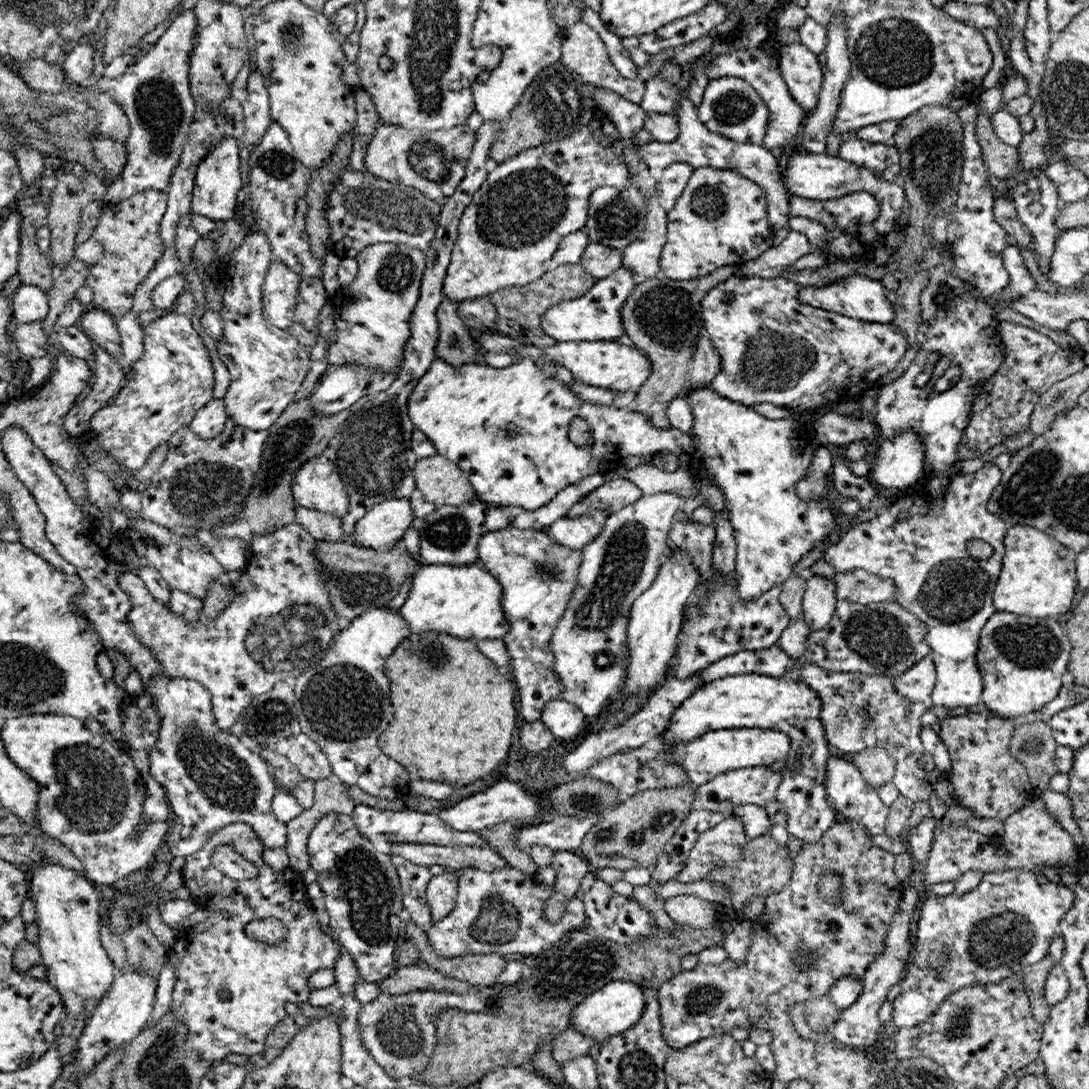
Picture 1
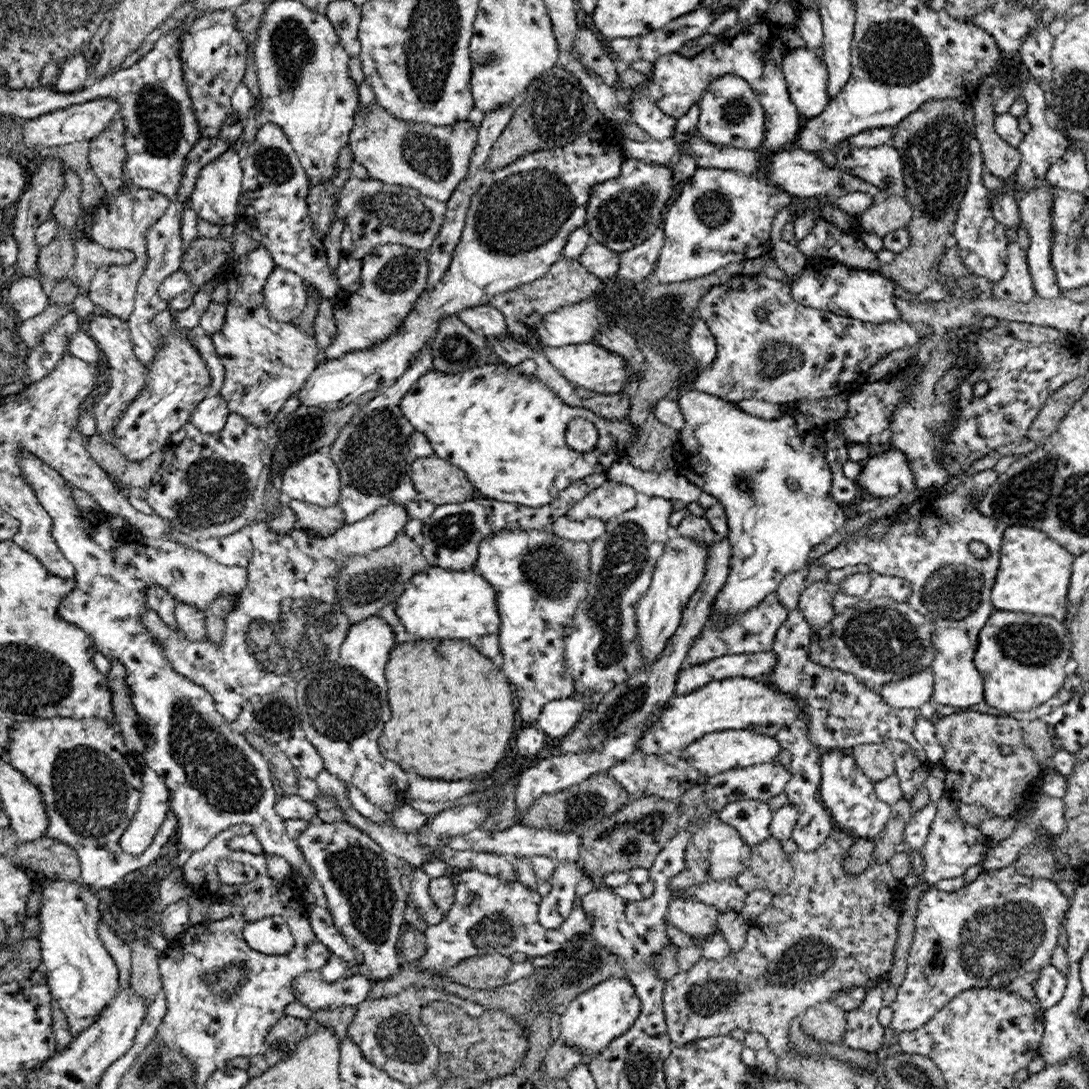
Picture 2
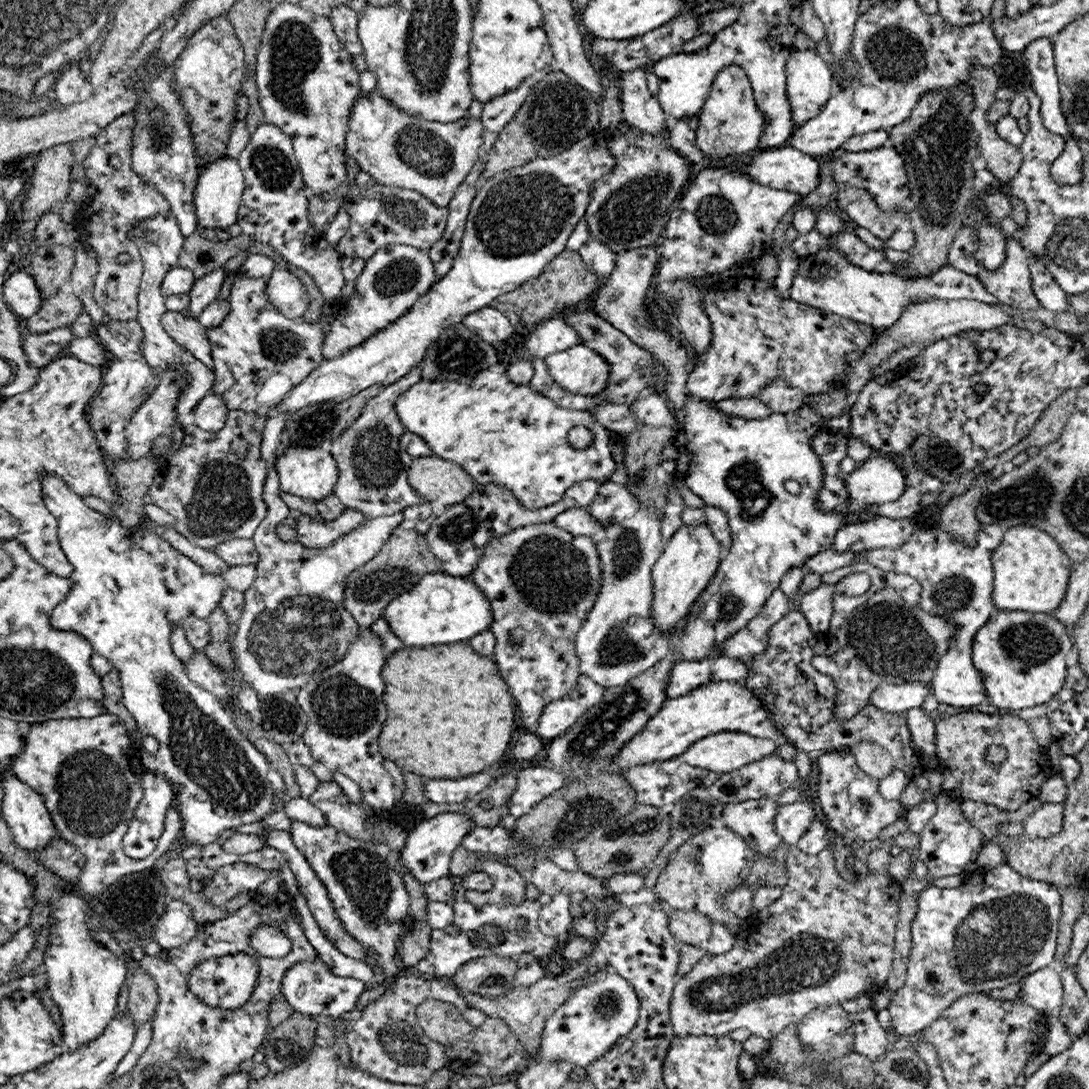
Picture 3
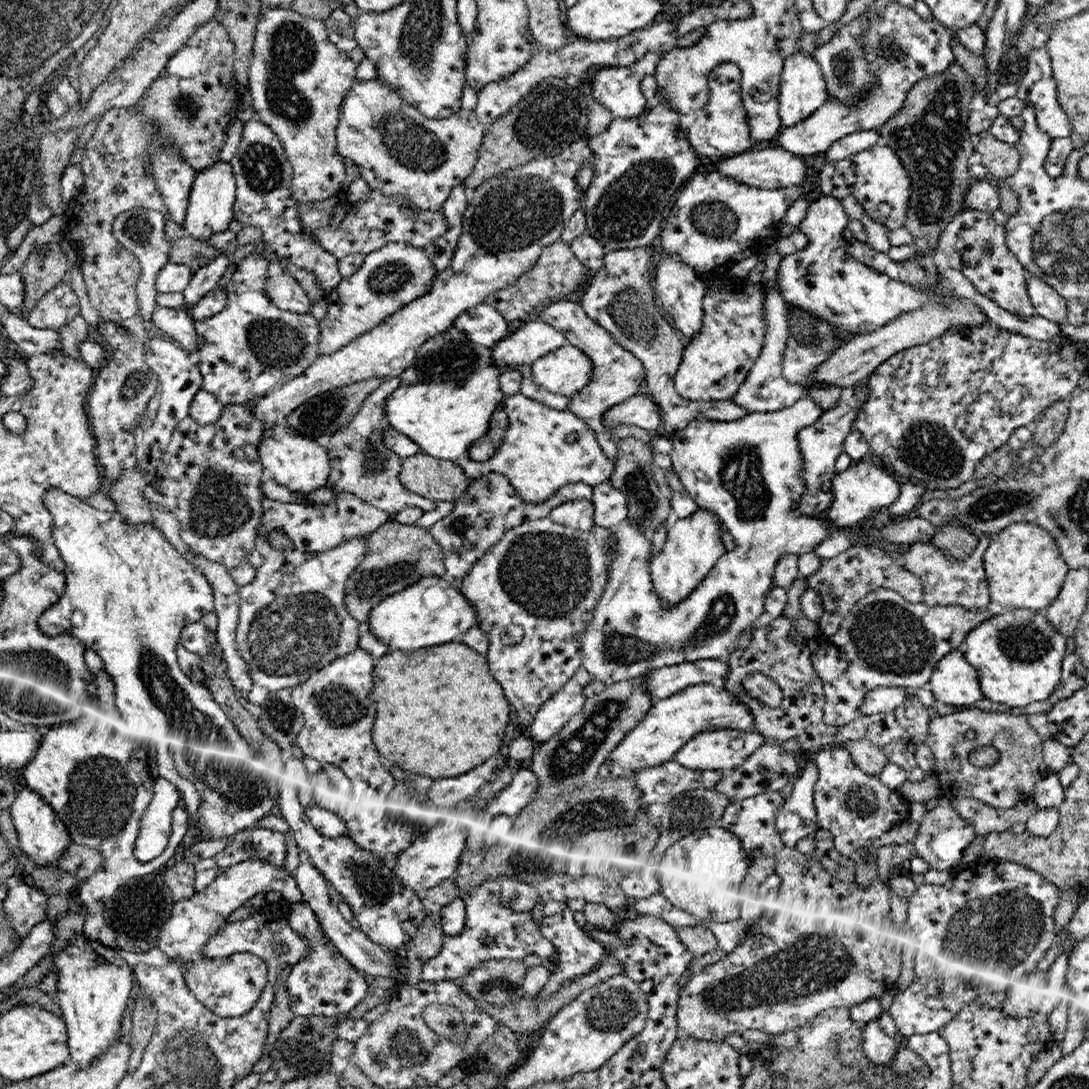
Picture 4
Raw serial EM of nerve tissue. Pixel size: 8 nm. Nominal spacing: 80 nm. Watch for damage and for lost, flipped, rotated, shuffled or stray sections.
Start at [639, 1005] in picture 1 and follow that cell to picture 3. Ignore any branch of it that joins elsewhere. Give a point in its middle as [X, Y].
[599, 1015]

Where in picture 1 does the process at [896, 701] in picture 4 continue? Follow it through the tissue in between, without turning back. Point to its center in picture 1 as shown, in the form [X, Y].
[917, 684]

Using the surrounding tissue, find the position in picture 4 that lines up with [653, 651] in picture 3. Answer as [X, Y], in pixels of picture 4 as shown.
[647, 649]

